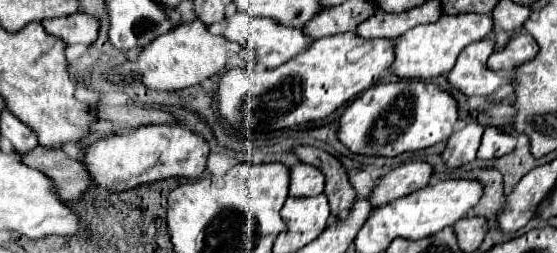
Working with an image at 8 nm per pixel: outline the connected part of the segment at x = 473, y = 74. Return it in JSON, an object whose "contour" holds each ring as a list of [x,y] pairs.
{"contour":[[[490,37],[470,43],[466,49],[462,49],[454,69],[446,75],[448,83],[466,97],[492,95],[494,89],[510,81],[510,77],[500,77],[498,73],[486,69],[486,59],[490,57],[492,51],[494,51],[494,41],[490,41]]]}

